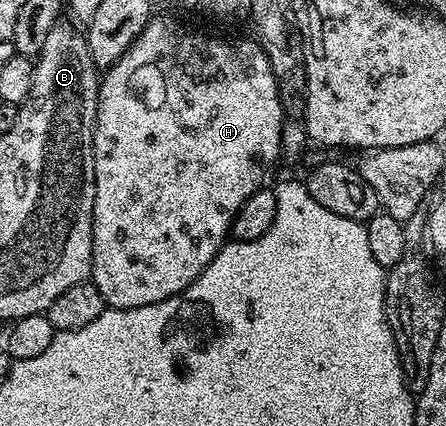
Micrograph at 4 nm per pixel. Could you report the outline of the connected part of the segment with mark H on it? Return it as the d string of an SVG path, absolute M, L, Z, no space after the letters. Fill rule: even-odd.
M154 16L129 50L109 69L104 70L97 90L97 123L93 126L95 163L95 207L93 208L93 272L91 280L110 309L134 309L176 297L213 262L231 233L233 217L256 189L262 188L265 168L282 156L281 126L283 110L271 63L256 40L228 41L208 37L180 25L173 17Z

